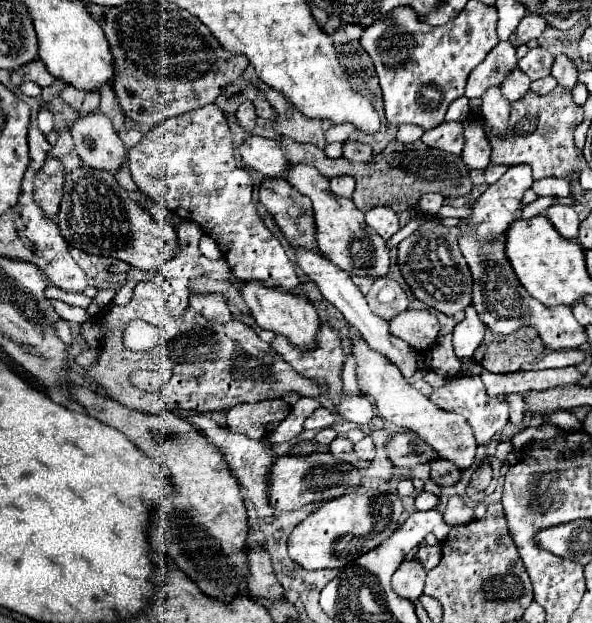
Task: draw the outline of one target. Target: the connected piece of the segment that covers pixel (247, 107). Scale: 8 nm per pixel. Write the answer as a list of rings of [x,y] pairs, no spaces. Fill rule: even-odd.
[[[248,102],[248,104],[244,104],[244,106],[240,106],[238,110],[236,110],[236,120],[238,120],[238,124],[244,128],[244,130],[254,130],[256,128],[256,114],[254,114],[254,106]]]

